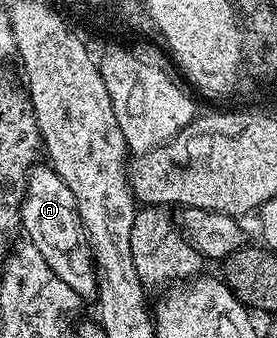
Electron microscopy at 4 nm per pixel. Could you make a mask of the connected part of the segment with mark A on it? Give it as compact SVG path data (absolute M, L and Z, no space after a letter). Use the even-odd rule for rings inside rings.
M40 164L29 173L24 183L24 202L20 206L20 225L27 241L42 252L42 260L54 268L54 276L74 288L82 300L96 297L96 265L88 238L84 235L84 225L76 211L74 192L66 188L62 176L51 165Z

